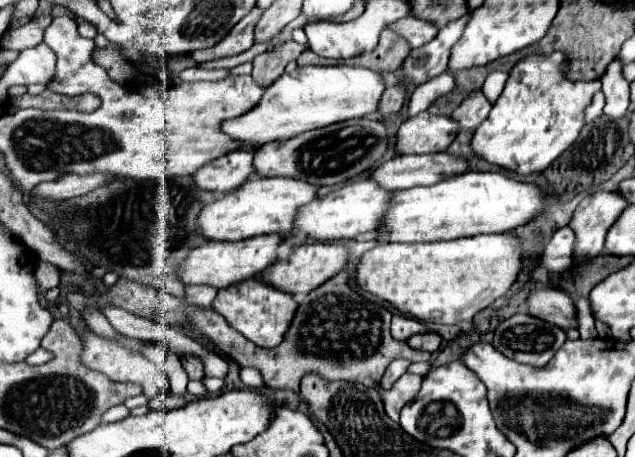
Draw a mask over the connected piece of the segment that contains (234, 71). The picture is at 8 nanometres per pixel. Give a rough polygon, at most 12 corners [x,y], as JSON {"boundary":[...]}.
{"boundary":[[257,43],[240,55],[222,58],[233,76],[250,74],[254,58],[268,43]]}

